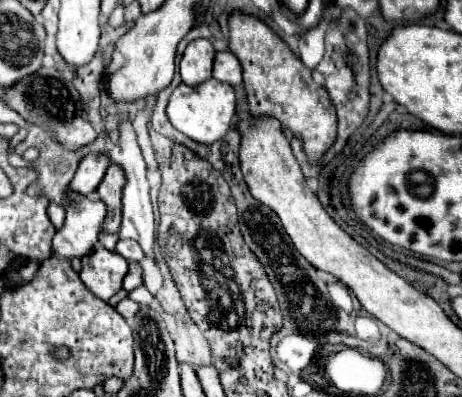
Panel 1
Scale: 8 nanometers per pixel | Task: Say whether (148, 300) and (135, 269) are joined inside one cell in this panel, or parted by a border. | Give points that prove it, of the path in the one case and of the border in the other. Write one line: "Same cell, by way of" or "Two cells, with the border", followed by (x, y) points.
Two cells, with the border (128, 293), (136, 289), (136, 287), (140, 287), (140, 285), (142, 284)

